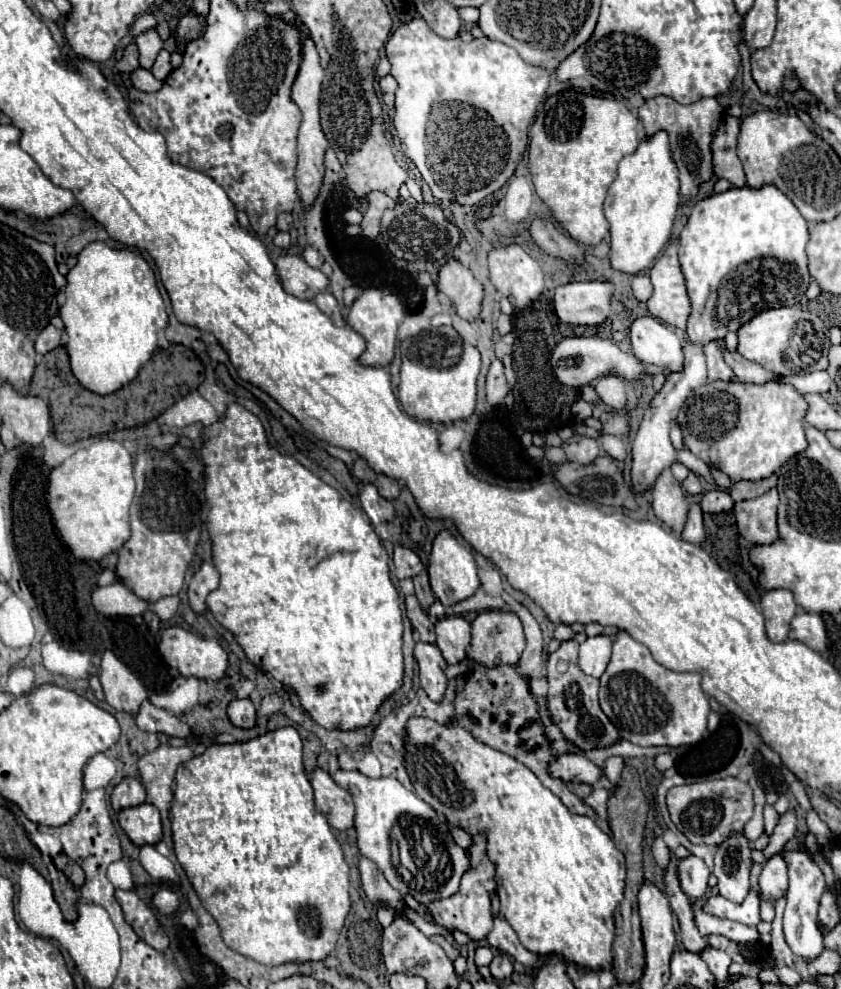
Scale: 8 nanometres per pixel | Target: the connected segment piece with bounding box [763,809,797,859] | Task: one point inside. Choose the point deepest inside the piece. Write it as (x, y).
(785, 829)

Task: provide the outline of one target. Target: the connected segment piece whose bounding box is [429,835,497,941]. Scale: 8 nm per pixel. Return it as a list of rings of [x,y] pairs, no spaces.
[[[475,835],[473,837],[473,847],[469,849],[469,859],[471,859],[471,869],[469,873],[465,873],[465,877],[461,879],[461,889],[459,893],[455,893],[449,899],[443,901],[435,901],[429,905],[429,911],[433,915],[433,919],[447,927],[449,931],[463,931],[467,933],[473,941],[479,941],[483,937],[487,937],[487,933],[493,927],[493,915],[491,915],[491,891],[497,889],[495,883],[495,869],[493,863],[487,859],[485,853],[485,837],[483,835]]]

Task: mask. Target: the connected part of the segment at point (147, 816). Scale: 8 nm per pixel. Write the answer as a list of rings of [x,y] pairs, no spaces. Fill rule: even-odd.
[[[151,803],[121,809],[117,821],[135,845],[155,845],[161,839],[161,815]]]

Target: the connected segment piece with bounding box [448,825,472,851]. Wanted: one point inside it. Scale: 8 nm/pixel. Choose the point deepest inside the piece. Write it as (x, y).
(463, 839)

